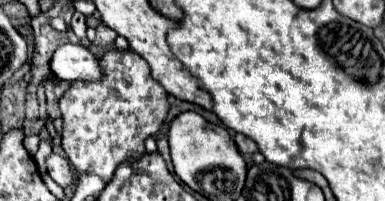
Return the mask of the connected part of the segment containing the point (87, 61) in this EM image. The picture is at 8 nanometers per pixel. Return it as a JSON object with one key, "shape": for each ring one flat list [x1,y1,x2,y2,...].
{"shape":[[62,44,50,60,50,70,56,78,64,82,74,80,96,82,104,78,100,58,88,46,82,44]]}

